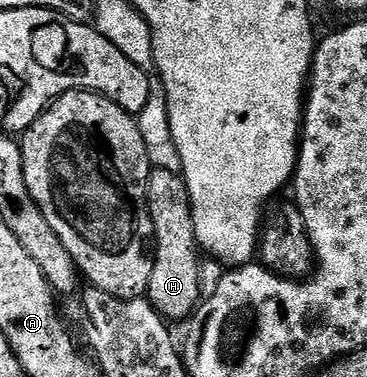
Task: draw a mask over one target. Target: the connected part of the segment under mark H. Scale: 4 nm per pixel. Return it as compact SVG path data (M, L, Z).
M153 169L149 174L149 214L153 220L155 230L155 256L153 259L153 270L151 271L151 283L147 300L151 302L154 309L168 322L185 321L196 314L203 298L199 287L199 271L201 270L202 258L197 257L199 246L195 235L195 223L191 211L191 199L185 186L185 179L180 173L172 173L166 169Z

